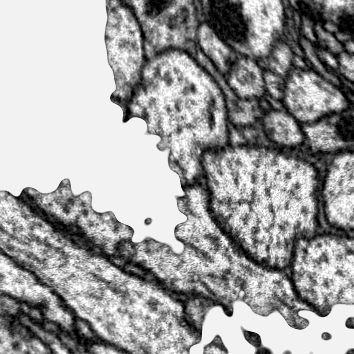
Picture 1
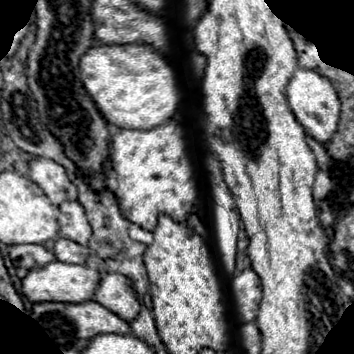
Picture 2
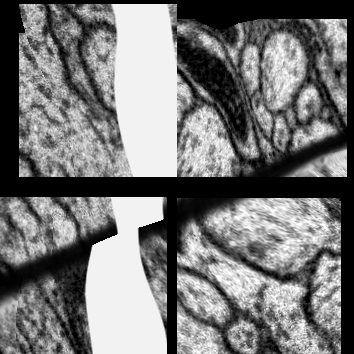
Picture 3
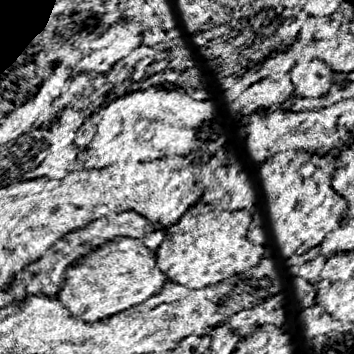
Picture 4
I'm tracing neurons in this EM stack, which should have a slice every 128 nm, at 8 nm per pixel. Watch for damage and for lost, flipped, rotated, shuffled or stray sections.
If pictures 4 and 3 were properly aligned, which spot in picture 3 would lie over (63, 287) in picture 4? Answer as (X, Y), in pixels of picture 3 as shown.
(86, 42)

